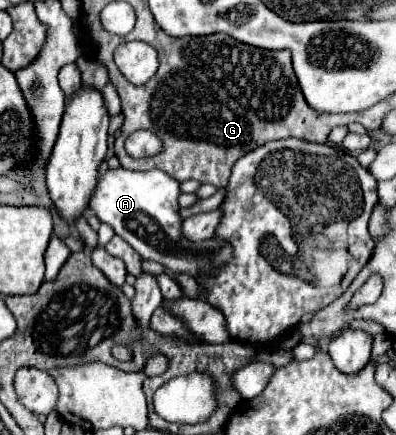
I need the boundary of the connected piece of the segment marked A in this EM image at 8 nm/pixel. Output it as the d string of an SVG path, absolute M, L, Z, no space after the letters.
M117 168L107 170L103 176L99 176L97 188L89 200L89 208L101 222L109 224L117 236L127 240L141 254L141 258L163 264L171 274L209 274L209 270L217 270L219 266L229 262L231 246L221 240L203 240L199 244L183 240L177 204L179 194L179 182L163 170L133 172Z

